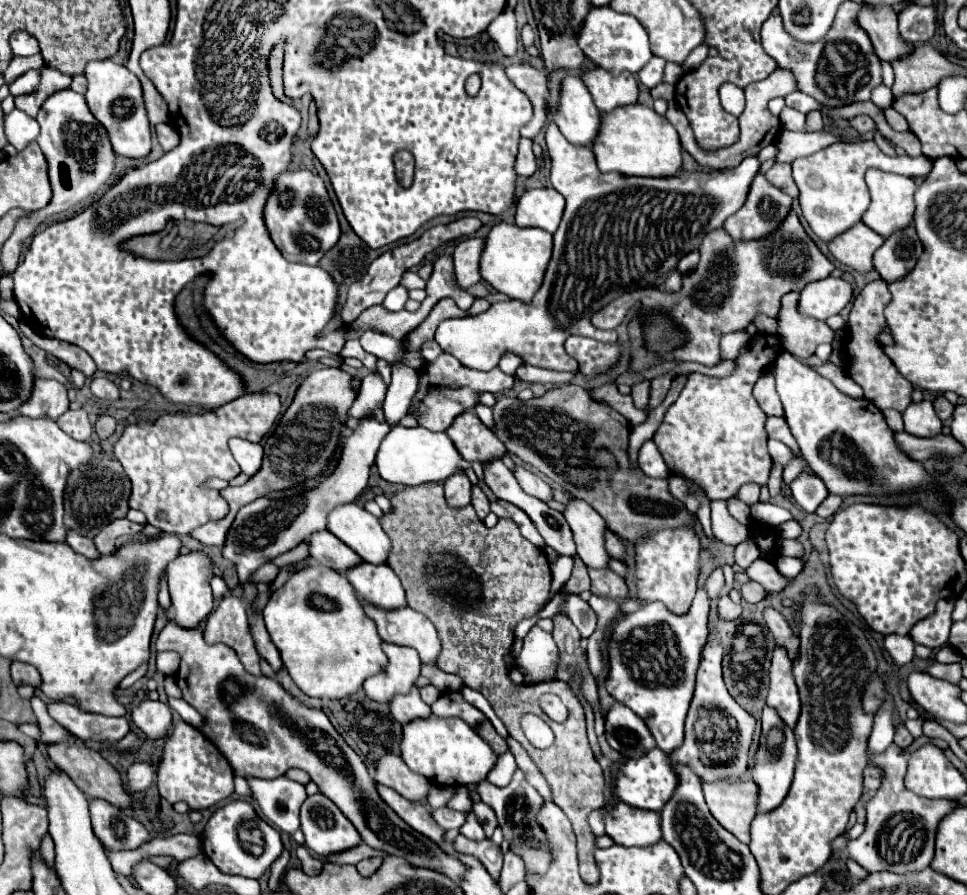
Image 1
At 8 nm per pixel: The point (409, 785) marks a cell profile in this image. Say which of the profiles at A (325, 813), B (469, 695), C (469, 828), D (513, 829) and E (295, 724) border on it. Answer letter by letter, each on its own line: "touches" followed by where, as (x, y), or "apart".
A: apart
B: apart
C: apart
D: apart
E: touches (374, 779)

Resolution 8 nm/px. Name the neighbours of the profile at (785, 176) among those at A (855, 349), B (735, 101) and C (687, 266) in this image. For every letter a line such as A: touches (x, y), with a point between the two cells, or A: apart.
A: apart
B: apart
C: apart

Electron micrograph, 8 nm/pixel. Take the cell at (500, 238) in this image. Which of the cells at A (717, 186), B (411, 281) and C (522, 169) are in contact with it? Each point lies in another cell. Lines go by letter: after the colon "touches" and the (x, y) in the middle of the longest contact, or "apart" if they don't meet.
A: touches (542, 279)
B: apart
C: apart

